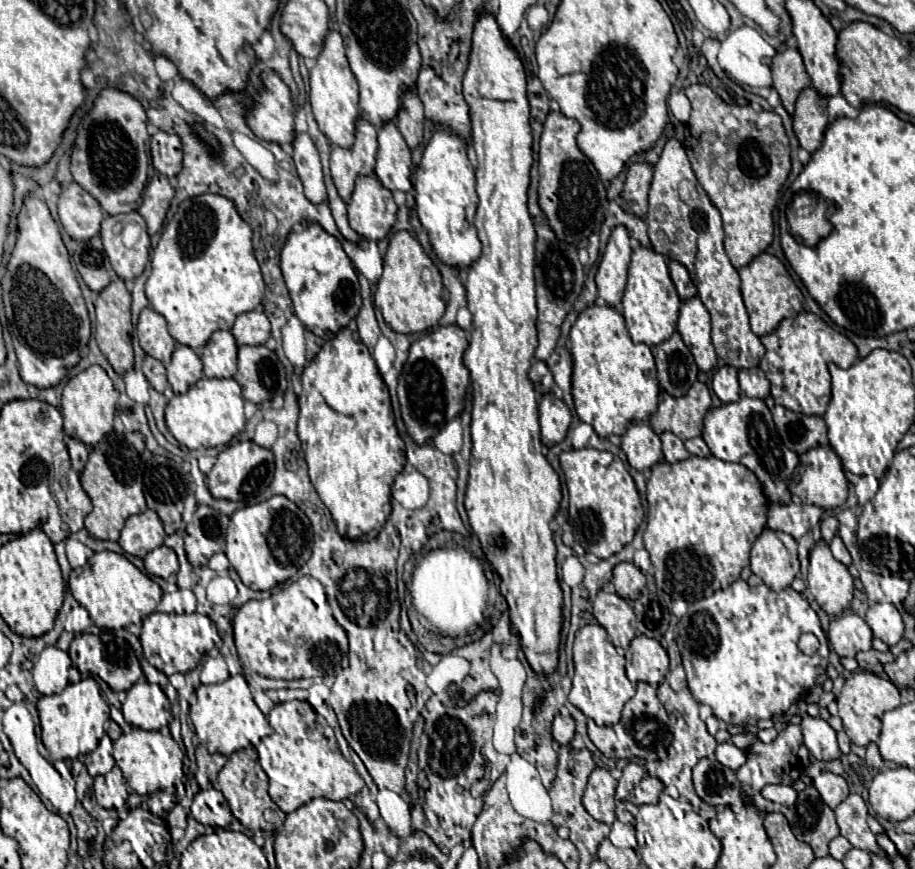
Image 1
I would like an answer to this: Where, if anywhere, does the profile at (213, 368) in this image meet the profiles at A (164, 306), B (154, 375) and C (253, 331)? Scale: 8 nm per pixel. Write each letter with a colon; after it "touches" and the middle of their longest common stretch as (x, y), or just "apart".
A: touches (211, 336)
B: apart
C: touches (234, 338)

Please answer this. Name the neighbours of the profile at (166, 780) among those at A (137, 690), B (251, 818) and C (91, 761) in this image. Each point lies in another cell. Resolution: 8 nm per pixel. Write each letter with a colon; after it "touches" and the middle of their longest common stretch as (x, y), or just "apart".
A: touches (144, 729)
B: apart
C: touches (112, 753)

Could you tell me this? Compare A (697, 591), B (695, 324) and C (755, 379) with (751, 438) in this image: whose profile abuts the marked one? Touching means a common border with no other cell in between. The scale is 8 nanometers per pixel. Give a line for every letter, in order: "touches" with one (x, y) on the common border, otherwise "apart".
A: touches (749, 471)
B: apart
C: touches (752, 397)

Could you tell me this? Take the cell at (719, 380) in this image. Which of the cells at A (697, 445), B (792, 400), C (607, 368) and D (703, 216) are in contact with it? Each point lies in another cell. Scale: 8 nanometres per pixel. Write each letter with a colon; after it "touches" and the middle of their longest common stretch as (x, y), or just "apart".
A: apart
B: apart
C: apart
D: touches (729, 365)

